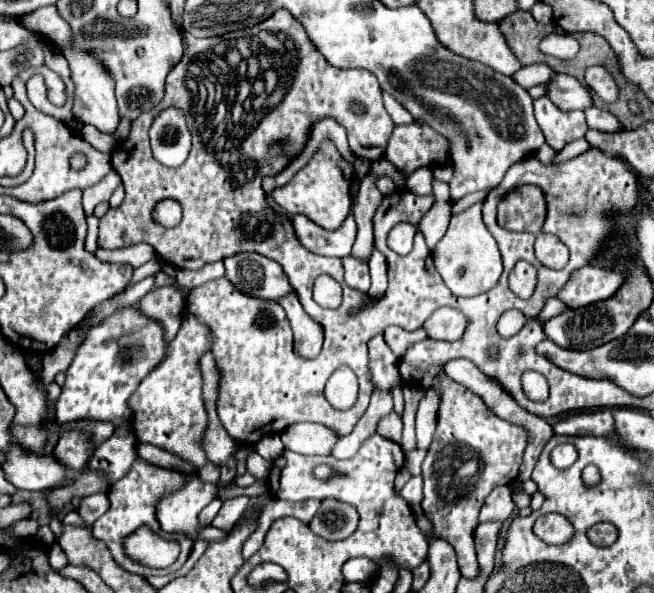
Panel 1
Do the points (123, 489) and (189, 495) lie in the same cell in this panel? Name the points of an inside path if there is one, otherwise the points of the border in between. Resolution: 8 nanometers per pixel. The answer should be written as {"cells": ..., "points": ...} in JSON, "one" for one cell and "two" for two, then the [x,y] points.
{"cells":"two","points":[[186,474],[189,478],[187,485],[177,492],[169,493],[169,495],[160,500],[156,512],[158,520]]}

